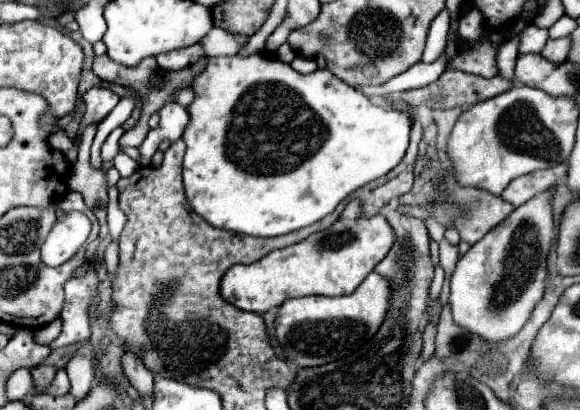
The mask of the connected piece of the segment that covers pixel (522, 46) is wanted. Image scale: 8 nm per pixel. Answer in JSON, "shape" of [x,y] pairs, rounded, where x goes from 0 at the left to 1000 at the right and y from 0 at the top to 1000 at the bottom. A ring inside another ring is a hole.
{"shape":[[[912,56],[895,85],[895,129],[933,129],[943,95],[943,71],[929,71],[919,56]]]}

